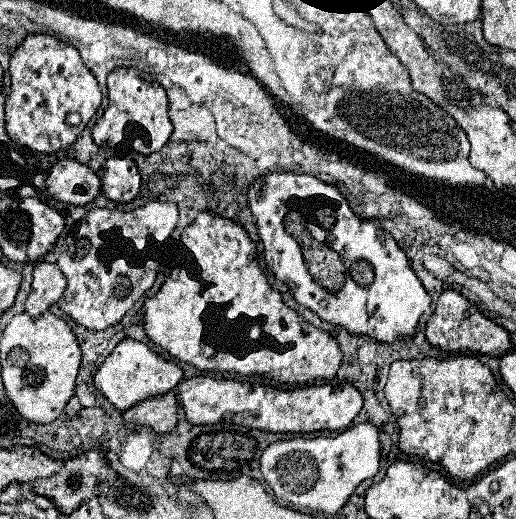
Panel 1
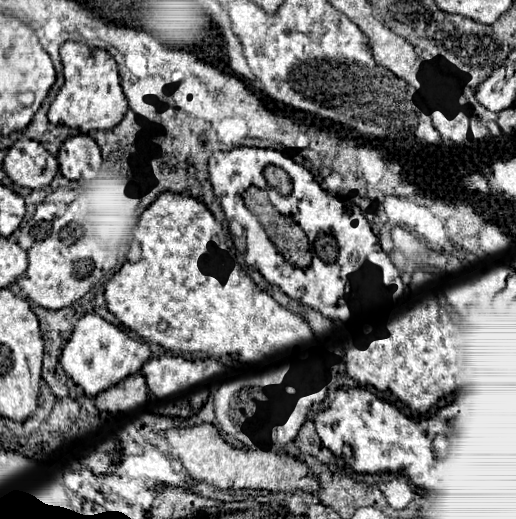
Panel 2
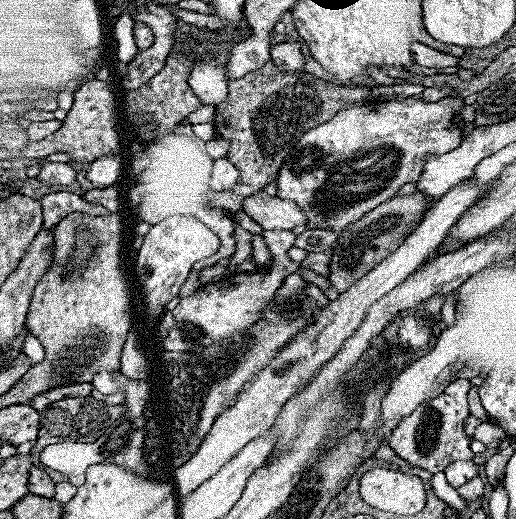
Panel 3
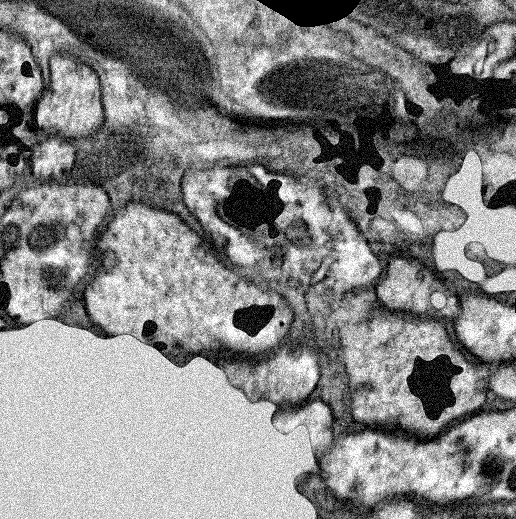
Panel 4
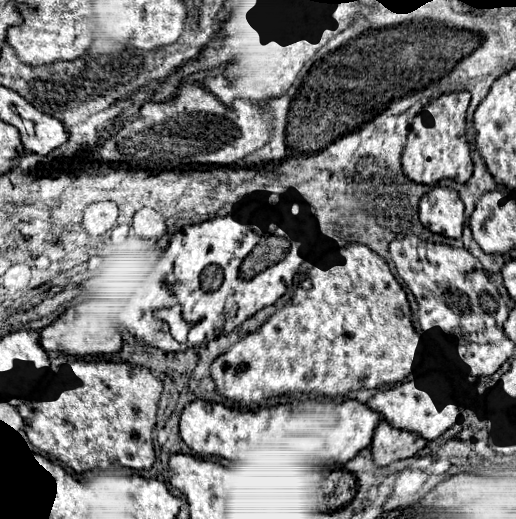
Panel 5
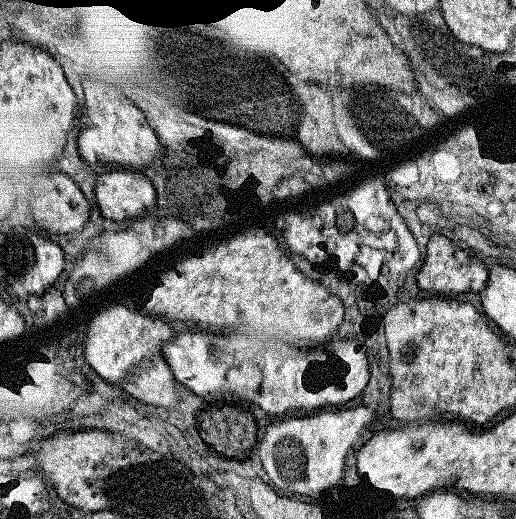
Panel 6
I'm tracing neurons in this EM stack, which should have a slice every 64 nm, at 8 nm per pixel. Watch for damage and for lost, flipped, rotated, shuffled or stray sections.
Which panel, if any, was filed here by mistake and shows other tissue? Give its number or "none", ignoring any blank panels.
3

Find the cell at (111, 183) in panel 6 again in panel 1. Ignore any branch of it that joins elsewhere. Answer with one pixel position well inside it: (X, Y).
(121, 177)

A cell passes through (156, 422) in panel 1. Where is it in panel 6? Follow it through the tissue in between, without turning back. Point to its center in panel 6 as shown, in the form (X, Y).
(153, 383)

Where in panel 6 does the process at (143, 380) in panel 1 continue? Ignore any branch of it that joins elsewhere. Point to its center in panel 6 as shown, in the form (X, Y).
(116, 337)

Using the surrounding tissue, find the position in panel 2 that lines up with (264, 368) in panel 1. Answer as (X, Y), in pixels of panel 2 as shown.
(236, 356)

